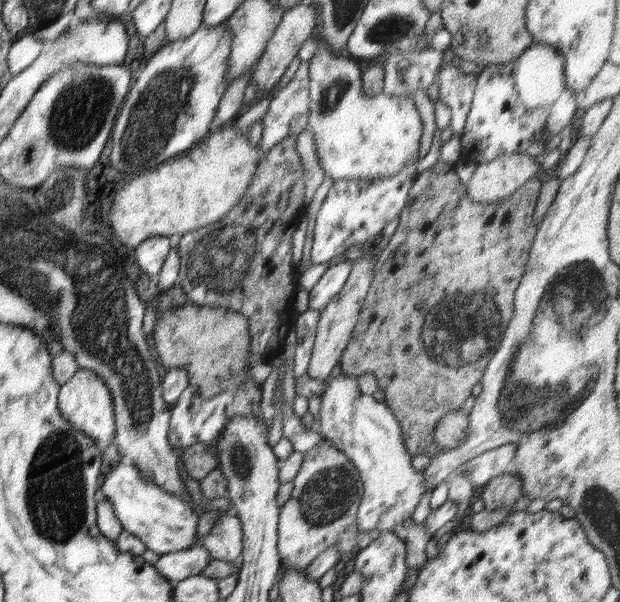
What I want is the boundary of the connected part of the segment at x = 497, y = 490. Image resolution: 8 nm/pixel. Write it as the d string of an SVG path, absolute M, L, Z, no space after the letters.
M503 472L486 483L478 490L477 498L484 503L485 510L500 509L501 507L513 507L516 501L522 496L522 479L515 473Z

